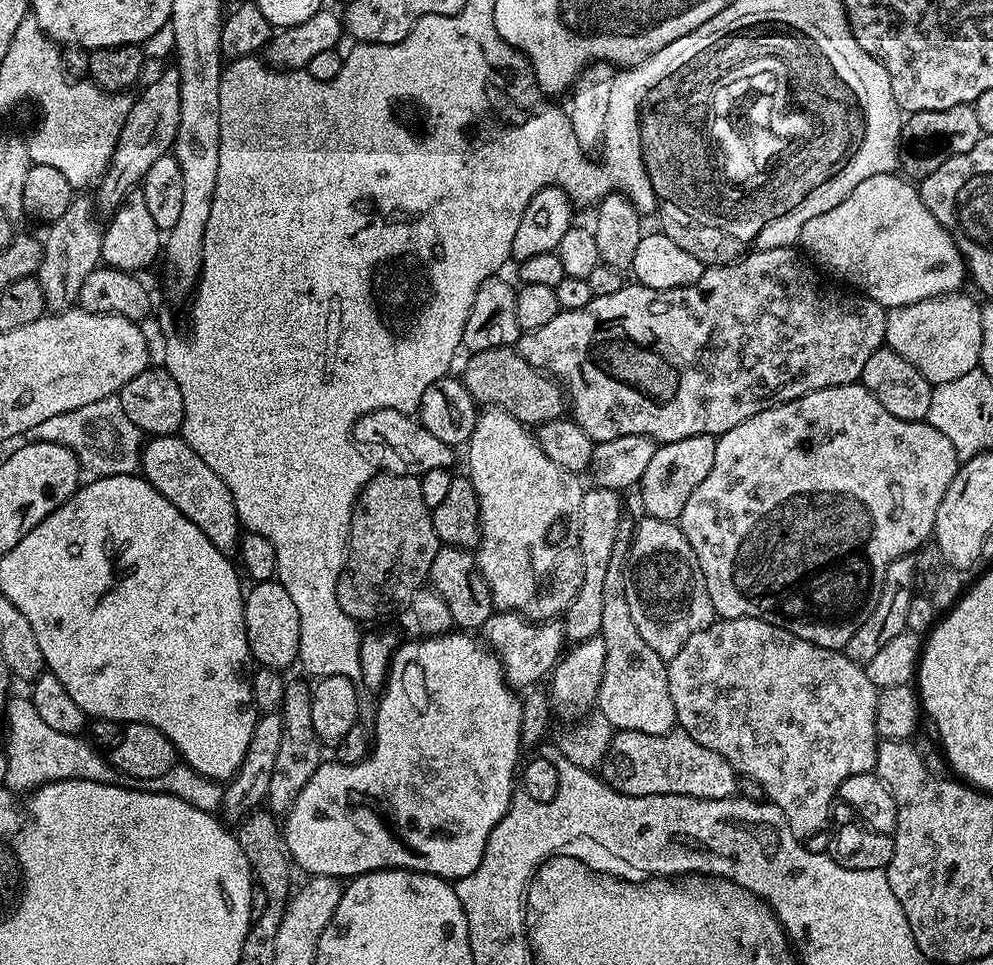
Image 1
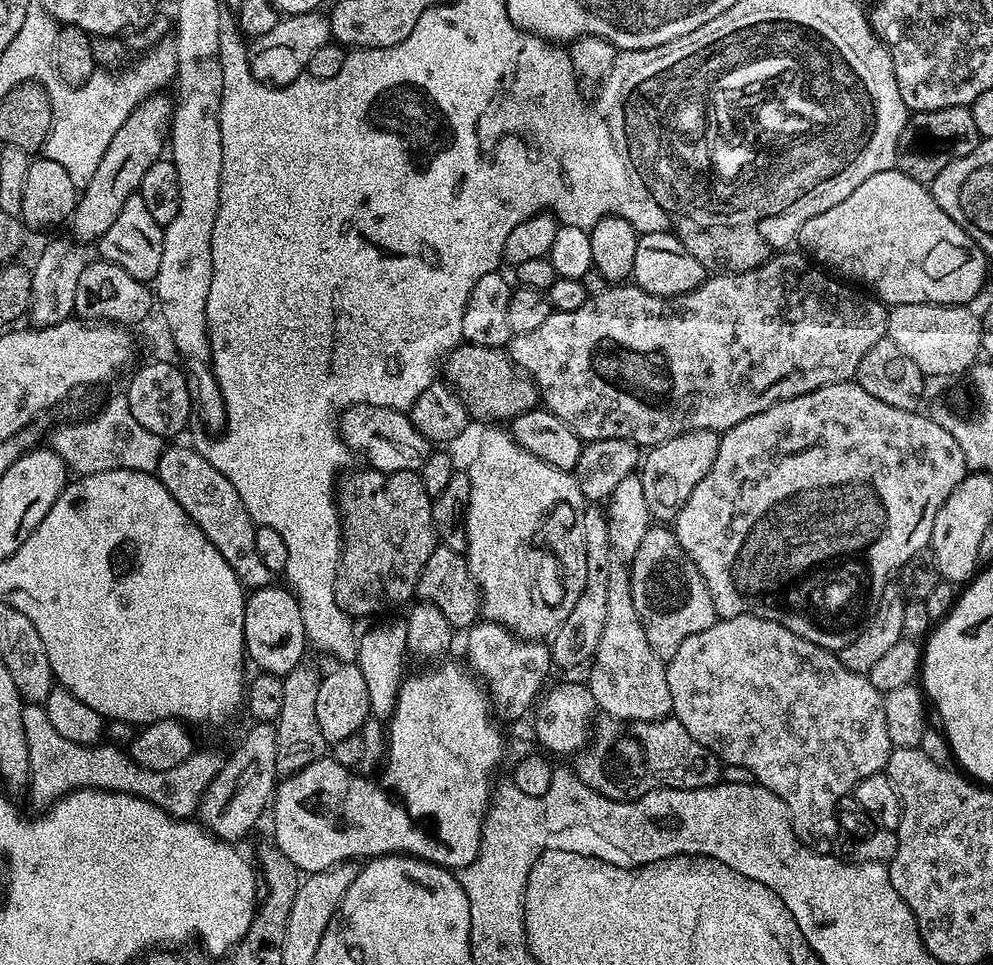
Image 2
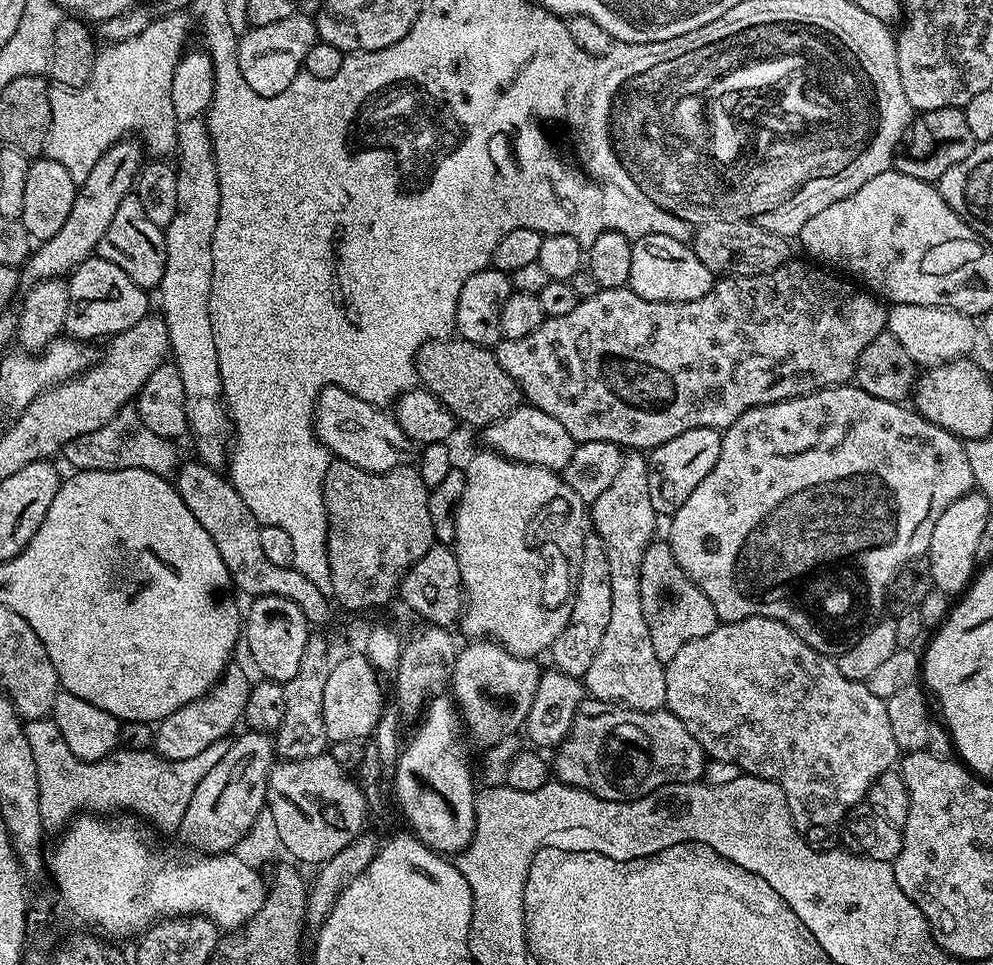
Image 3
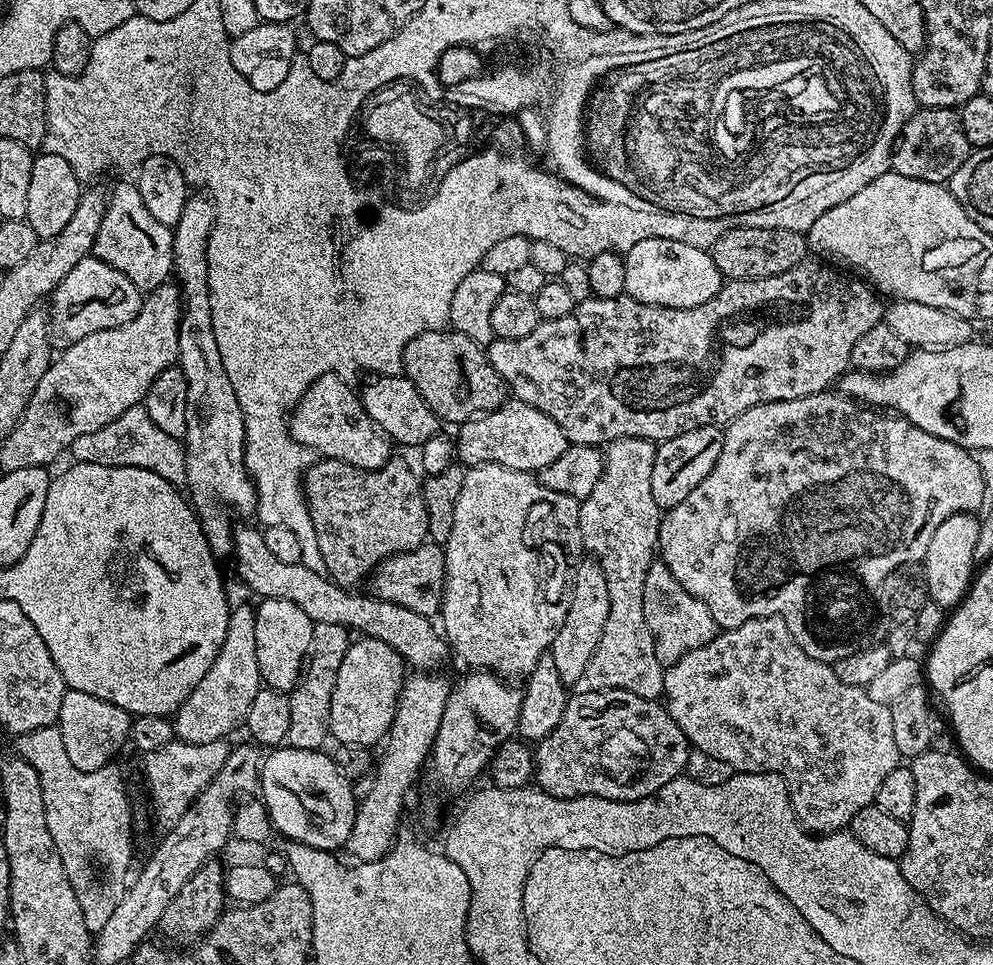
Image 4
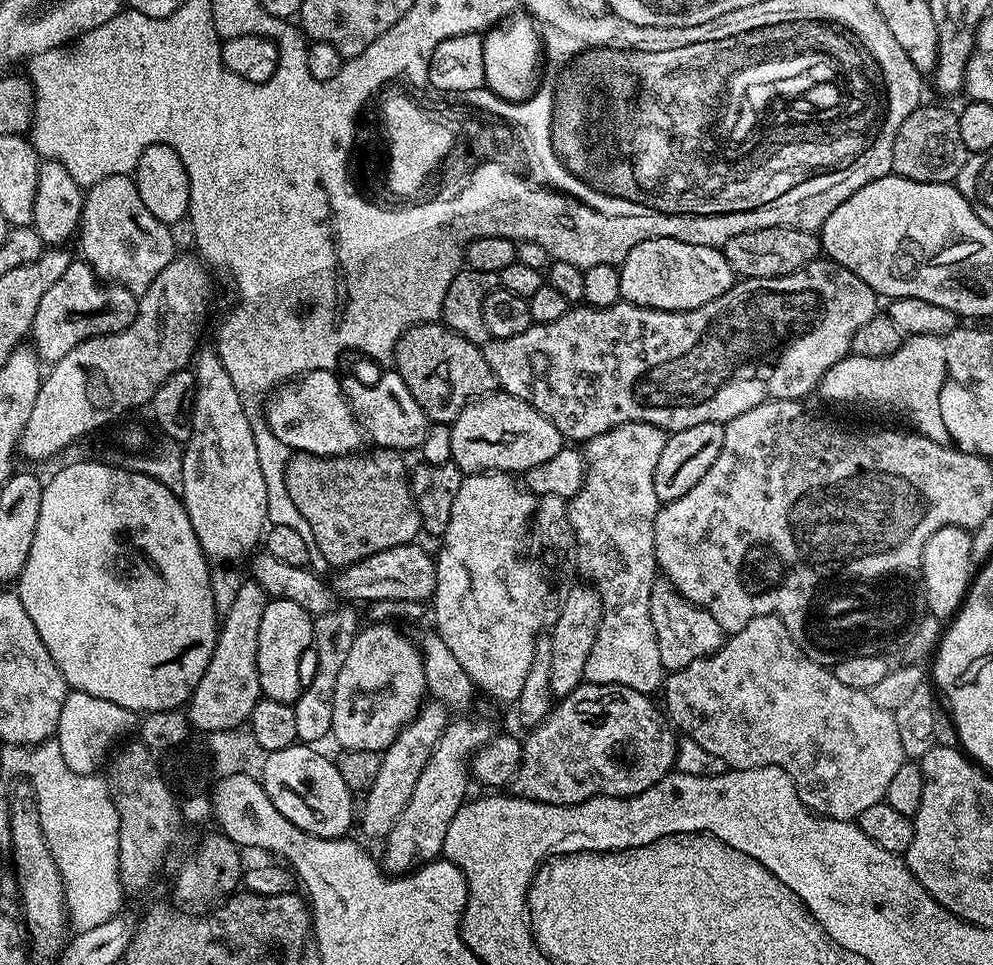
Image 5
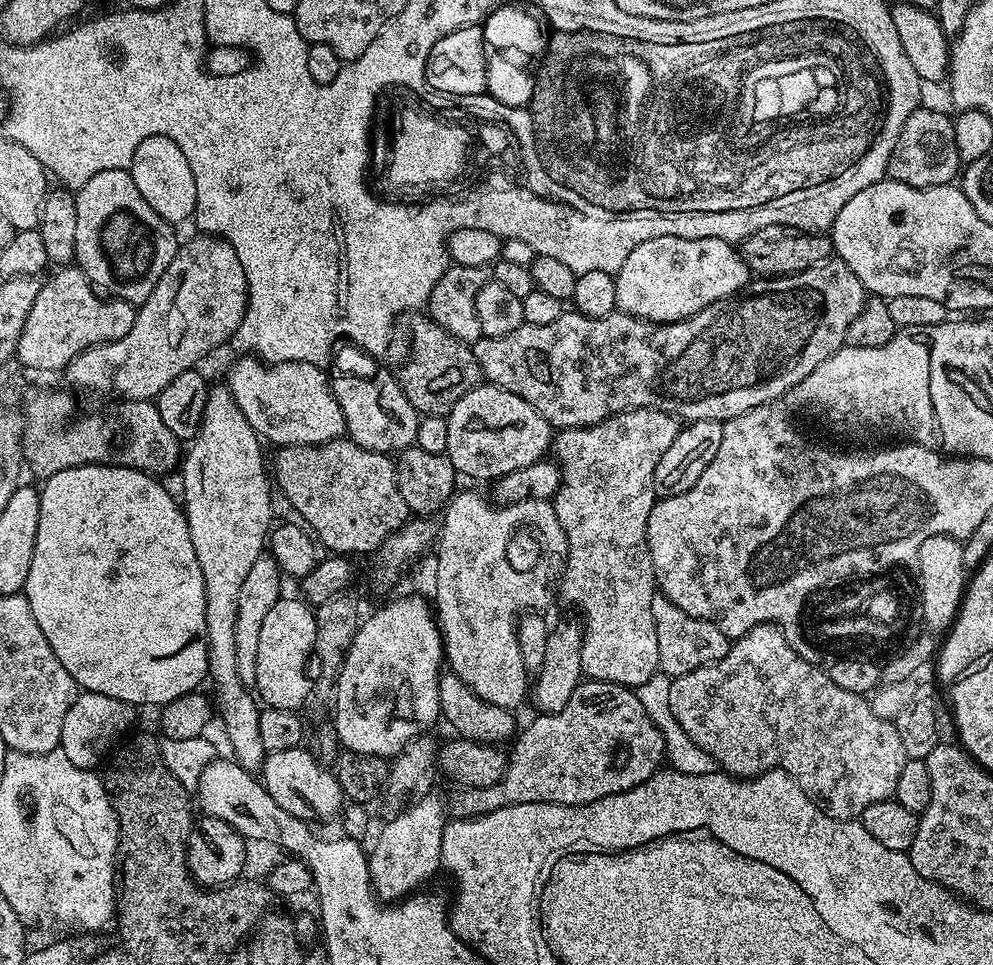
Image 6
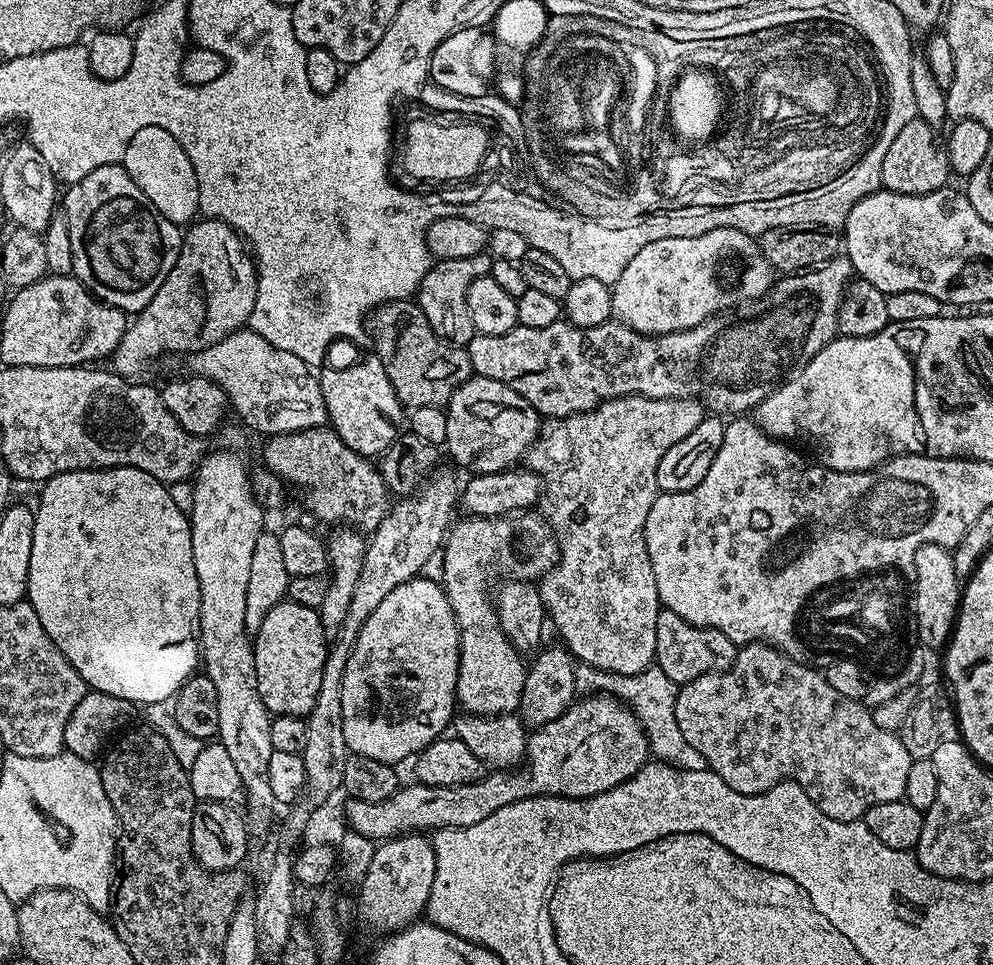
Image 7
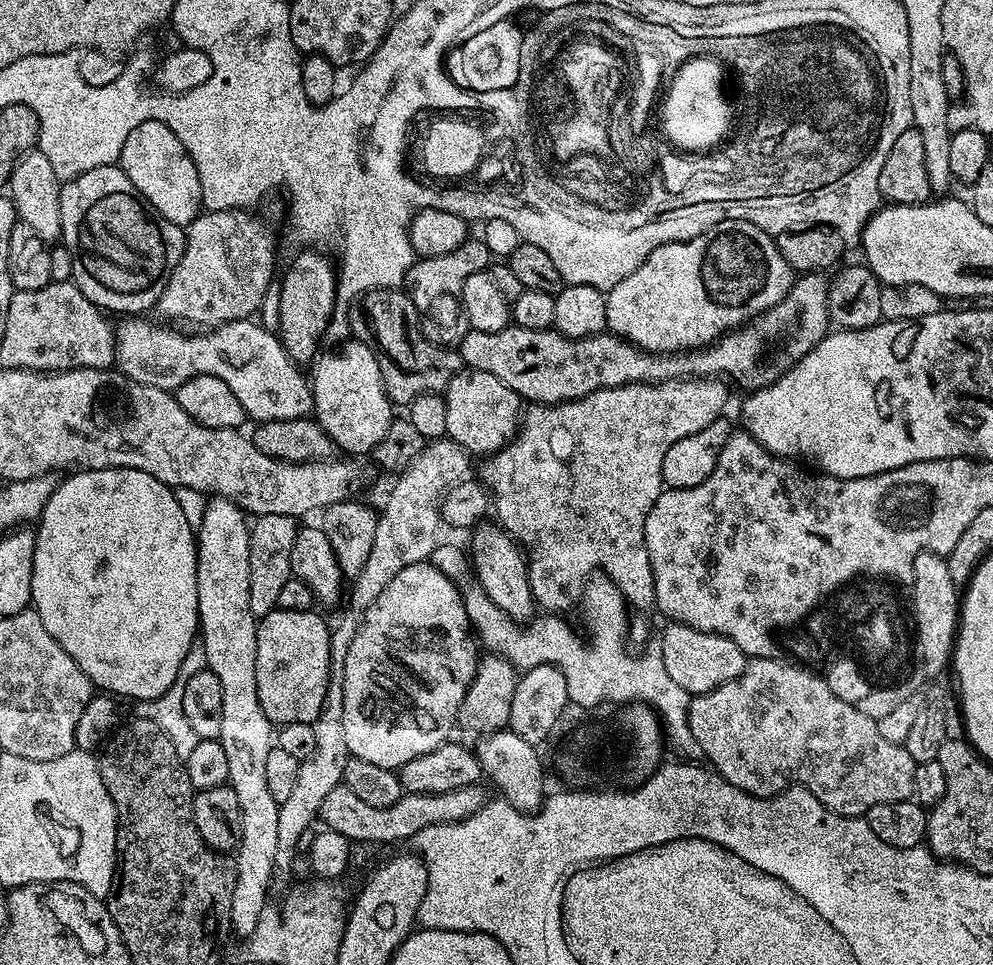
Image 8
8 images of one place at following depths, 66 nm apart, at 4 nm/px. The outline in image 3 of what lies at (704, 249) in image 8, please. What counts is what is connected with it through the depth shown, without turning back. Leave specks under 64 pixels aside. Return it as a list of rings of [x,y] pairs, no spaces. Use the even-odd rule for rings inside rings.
[[[646,234],[632,241],[627,287],[638,294],[638,298],[654,302],[694,302],[709,292],[713,283],[714,274],[685,241],[666,234]]]

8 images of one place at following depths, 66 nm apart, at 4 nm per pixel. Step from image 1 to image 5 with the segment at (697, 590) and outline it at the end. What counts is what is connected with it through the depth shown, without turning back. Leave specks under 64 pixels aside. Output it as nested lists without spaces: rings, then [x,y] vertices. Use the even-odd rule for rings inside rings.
[[[657,578],[650,586],[650,622],[654,622],[654,634],[658,642],[658,655],[662,657],[662,666],[665,673],[671,674],[690,666],[690,662],[698,662],[698,658],[706,658],[714,654],[722,647],[726,639],[726,634],[718,622],[706,610],[694,606],[682,594],[678,594],[676,587],[670,581]]]

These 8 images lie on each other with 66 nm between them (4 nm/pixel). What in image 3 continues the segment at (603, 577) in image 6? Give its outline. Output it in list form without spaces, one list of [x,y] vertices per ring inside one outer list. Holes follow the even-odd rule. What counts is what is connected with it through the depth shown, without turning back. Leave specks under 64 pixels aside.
[[[639,451],[625,455],[622,468],[614,482],[590,506],[590,524],[595,535],[604,543],[610,562],[610,623],[602,634],[602,646],[590,662],[590,670],[582,678],[587,695],[593,700],[609,700],[612,704],[624,704],[628,708],[654,711],[664,708],[666,698],[665,661],[654,654],[650,643],[650,629],[642,615],[642,594],[638,590],[642,554],[646,554],[656,532],[658,513],[650,502],[650,478],[648,461]]]

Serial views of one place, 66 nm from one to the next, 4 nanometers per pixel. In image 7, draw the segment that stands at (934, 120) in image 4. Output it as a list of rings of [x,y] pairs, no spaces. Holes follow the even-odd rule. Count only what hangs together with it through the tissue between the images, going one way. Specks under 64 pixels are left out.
[[[913,118],[906,122],[906,126],[902,126],[902,130],[898,130],[894,142],[887,147],[886,158],[880,164],[880,187],[883,191],[925,196],[949,183],[948,150],[942,143],[942,136],[936,132],[939,131],[933,125],[919,118]]]

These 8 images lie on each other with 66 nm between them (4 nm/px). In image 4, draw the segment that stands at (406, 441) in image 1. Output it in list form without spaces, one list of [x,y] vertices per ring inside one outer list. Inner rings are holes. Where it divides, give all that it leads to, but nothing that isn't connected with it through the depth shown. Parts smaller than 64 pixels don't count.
[[[335,372],[322,374],[304,391],[299,404],[288,417],[288,435],[293,436],[303,448],[311,450],[317,457],[329,460],[341,460],[355,468],[374,470],[380,468],[390,458],[390,441],[383,432],[377,428],[375,422],[366,414],[359,395],[354,391],[347,379],[337,376]]]

